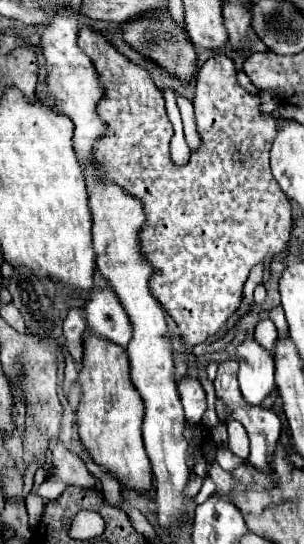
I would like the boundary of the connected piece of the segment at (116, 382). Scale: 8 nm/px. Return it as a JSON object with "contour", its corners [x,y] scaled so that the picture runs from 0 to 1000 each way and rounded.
{"contour":[[[280,608],[266,671],[273,675],[253,693],[266,708],[266,737],[253,752],[260,803],[313,851],[359,862],[431,903],[477,910],[477,903],[503,895],[497,851],[484,844],[464,800],[477,744],[431,704],[418,642],[299,608]]]}

